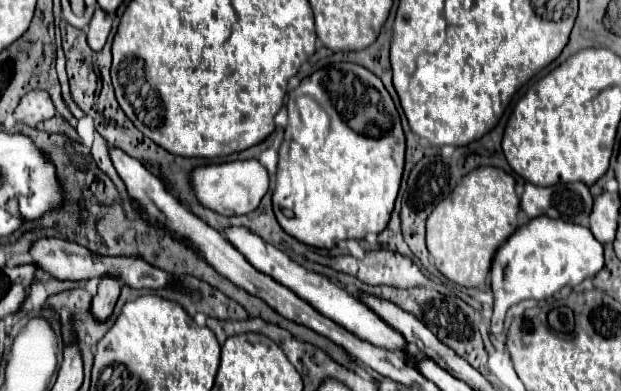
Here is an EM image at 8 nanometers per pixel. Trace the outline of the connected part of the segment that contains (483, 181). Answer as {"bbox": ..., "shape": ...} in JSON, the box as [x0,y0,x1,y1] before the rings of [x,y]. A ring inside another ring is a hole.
{"bbox":[427,166,519,286],"shape":[[[491,166],[467,174],[427,220],[427,250],[437,270],[459,286],[481,286],[491,272],[495,252],[519,228],[519,210],[519,196],[515,194],[515,178],[511,174]]]}

